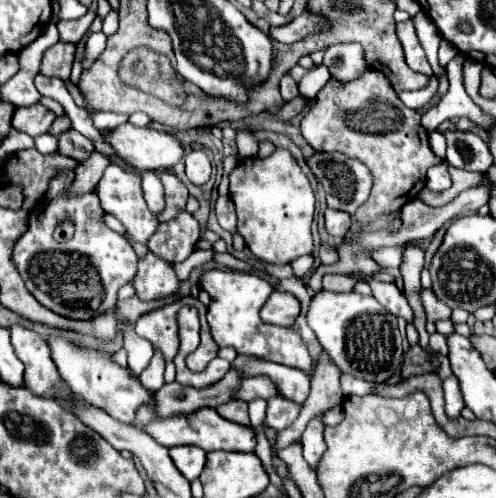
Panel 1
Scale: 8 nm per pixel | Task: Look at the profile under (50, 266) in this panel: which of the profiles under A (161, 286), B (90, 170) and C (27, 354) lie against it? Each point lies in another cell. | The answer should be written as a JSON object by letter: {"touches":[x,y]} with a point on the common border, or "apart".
{"A":{"touches":[136,269]},"B":{"touches":[83,192]},"C":"apart"}

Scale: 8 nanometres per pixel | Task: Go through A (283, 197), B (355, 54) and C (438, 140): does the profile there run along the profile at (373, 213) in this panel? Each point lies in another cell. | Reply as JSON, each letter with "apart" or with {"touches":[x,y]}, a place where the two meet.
{"A":"apart","B":{"touches":[349,80]},"C":{"touches":[431,148]}}

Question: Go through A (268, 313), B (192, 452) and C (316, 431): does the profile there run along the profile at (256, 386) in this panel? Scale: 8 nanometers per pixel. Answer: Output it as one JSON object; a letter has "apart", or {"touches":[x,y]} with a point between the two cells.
{"A":"apart","B":"apart","C":"apart"}

